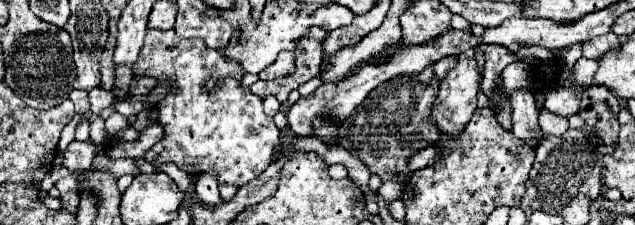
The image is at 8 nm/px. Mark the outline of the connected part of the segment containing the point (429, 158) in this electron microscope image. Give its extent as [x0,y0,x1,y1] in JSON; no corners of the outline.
[410,147,440,171]

